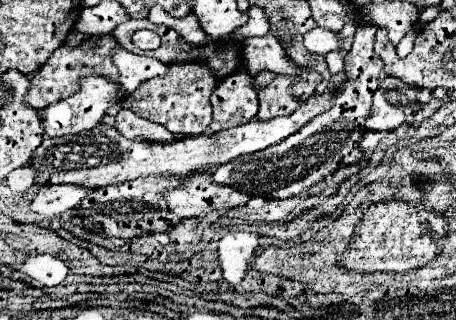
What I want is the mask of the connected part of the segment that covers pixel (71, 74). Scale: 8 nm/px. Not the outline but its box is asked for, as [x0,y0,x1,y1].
[24,34,120,110]

